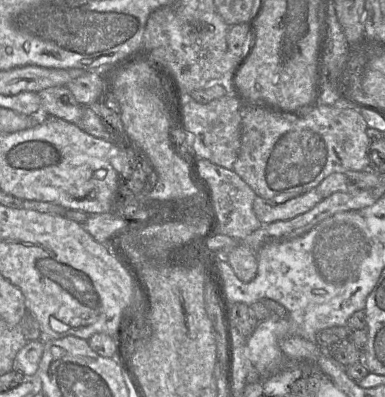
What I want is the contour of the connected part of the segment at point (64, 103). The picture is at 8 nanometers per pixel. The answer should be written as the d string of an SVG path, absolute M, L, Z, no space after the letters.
M56 86L37 92L41 98L41 111L49 116L78 123L83 113L81 105L66 86Z

